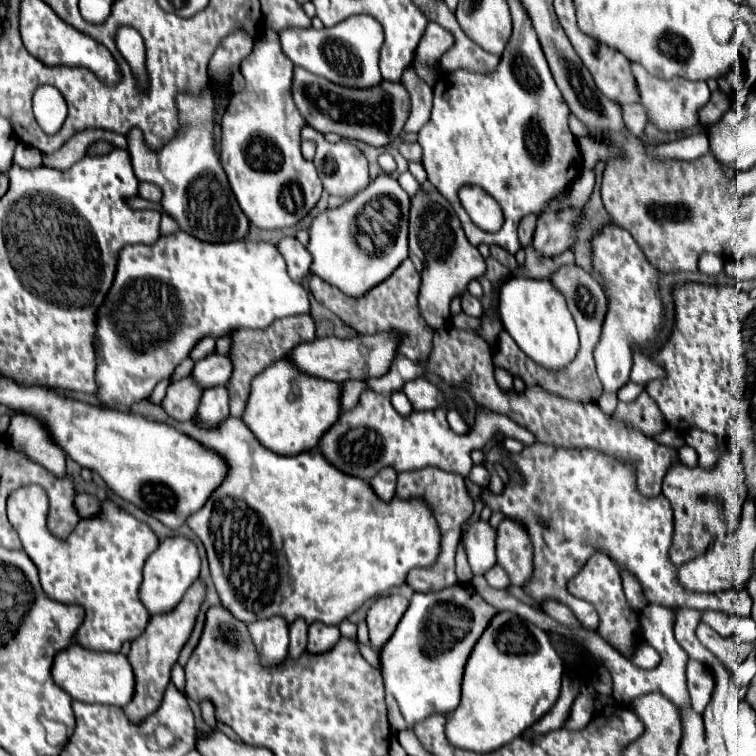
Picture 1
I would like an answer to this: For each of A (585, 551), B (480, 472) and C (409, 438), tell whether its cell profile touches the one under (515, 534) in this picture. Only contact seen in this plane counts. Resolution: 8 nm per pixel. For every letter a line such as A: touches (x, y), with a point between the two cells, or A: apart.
A: touches (530, 543)
B: apart
C: apart

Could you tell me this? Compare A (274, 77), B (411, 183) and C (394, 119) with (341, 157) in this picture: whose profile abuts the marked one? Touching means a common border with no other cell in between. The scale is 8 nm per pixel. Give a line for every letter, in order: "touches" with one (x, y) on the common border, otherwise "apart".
A: touches (318, 175)
B: apart
C: touches (315, 129)

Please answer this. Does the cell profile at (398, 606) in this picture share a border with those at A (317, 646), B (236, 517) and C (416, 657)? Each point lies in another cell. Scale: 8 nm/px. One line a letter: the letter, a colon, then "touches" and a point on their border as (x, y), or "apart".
A: apart
B: touches (377, 596)
C: touches (396, 626)

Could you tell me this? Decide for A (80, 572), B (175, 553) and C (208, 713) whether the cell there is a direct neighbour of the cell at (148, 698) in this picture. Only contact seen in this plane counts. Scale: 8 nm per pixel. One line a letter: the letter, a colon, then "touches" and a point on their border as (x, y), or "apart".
A: touches (142, 630)
B: touches (178, 602)
C: apart

